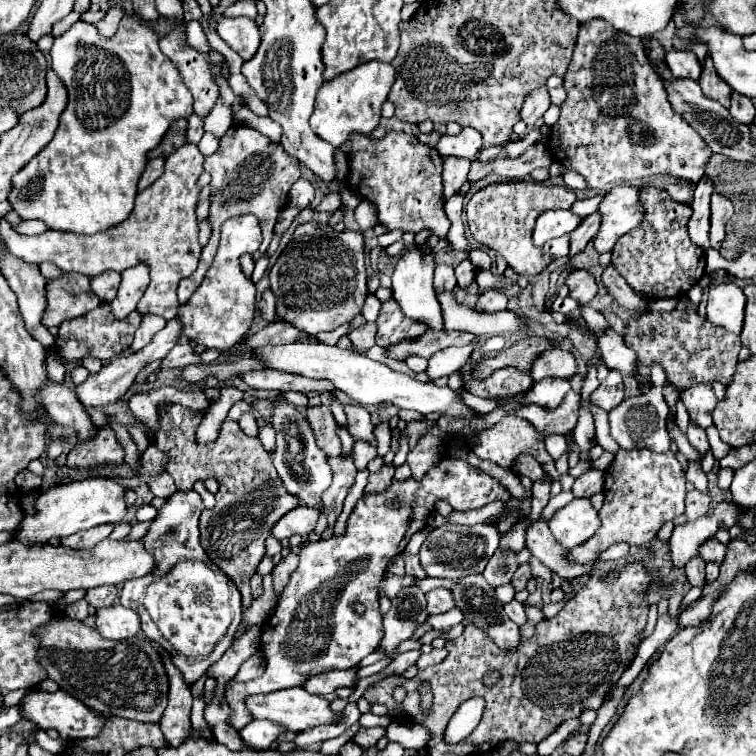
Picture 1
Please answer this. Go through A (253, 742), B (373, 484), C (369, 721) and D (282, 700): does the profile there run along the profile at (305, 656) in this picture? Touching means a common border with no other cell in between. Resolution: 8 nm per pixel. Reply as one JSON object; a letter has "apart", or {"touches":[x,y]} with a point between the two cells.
{"A":{"touches":[244,725]},"B":{"touches":[377,493]},"C":"apart","D":{"touches":[264,693]}}

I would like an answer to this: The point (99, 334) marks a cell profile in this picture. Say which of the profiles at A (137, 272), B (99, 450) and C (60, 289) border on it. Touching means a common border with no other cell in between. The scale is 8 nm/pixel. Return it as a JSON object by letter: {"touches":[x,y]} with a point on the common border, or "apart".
{"A":{"touches":[118,317]},"B":"apart","C":{"touches":[80,315]}}

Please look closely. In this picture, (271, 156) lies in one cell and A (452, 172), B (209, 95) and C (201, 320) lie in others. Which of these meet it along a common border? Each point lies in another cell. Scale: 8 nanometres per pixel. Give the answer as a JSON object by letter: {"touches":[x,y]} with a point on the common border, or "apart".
{"A":"apart","B":"apart","C":{"touches":[218,245]}}

